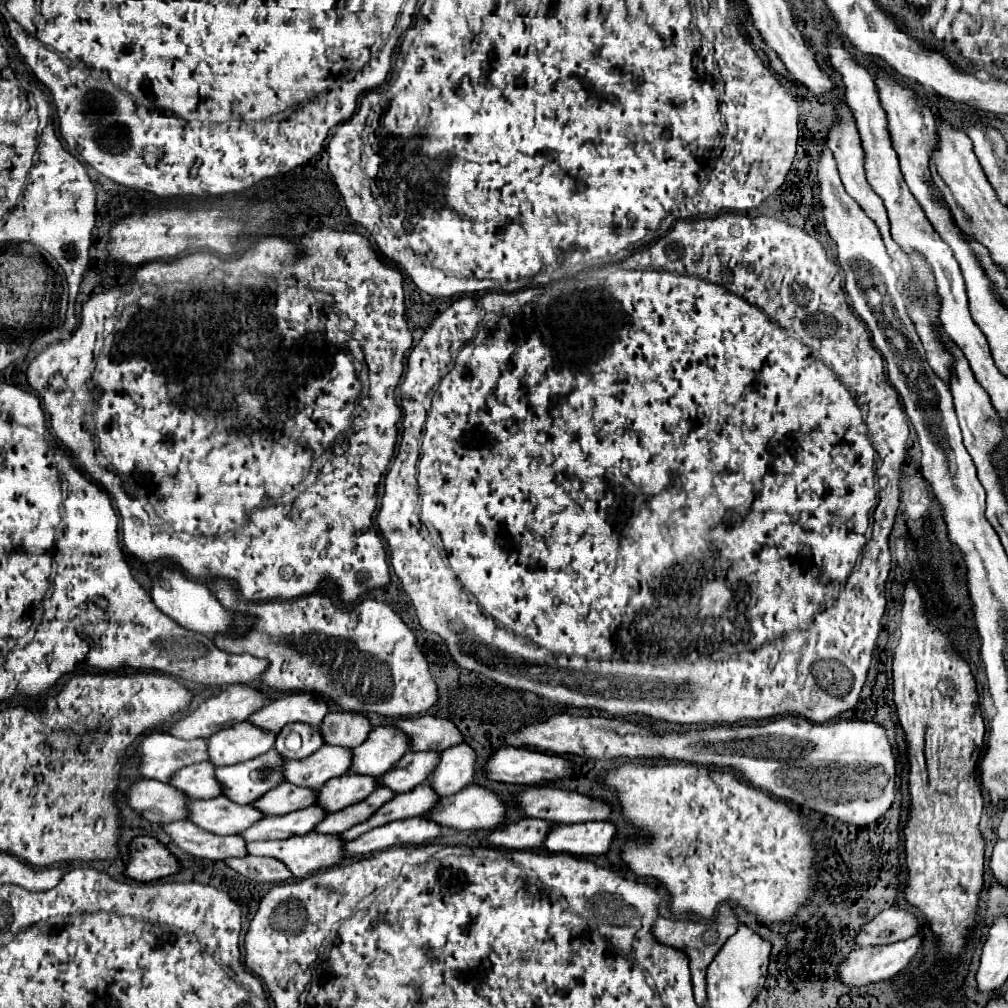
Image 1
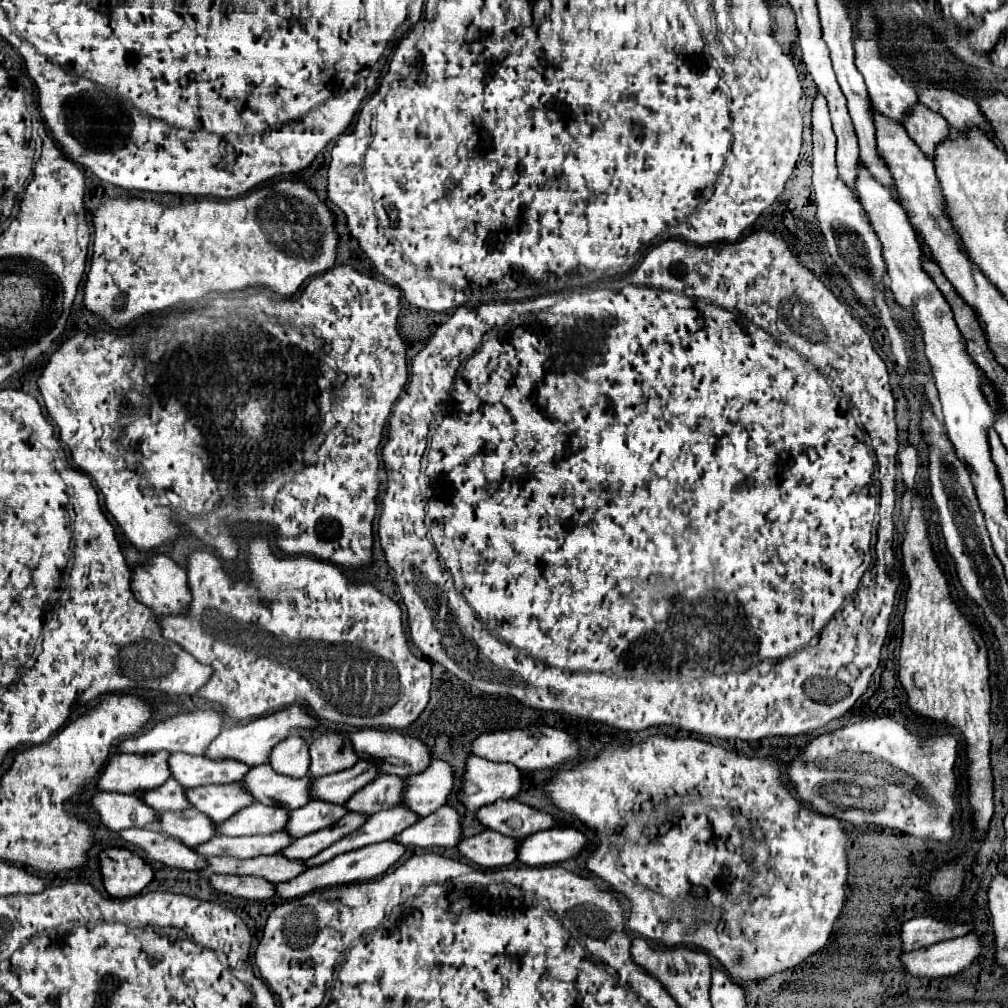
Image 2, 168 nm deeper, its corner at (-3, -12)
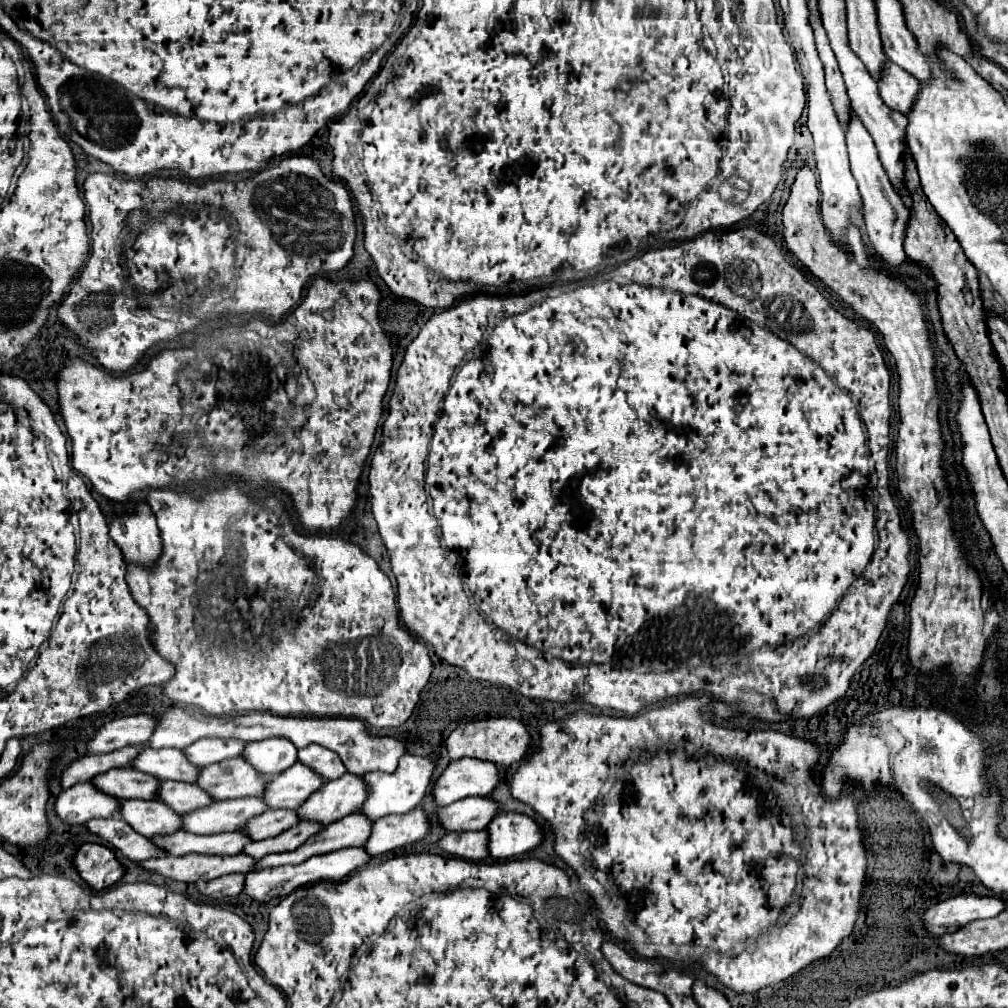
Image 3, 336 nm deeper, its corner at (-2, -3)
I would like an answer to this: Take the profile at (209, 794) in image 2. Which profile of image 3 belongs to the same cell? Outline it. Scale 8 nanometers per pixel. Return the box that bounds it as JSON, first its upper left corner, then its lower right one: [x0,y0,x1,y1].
[158,782,212,814]

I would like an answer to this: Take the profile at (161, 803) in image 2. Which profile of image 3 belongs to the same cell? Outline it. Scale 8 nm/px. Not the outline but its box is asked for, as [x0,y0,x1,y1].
[92,768,158,800]

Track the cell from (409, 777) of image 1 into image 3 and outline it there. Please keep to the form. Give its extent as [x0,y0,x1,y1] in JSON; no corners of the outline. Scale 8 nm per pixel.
[298,774,366,826]

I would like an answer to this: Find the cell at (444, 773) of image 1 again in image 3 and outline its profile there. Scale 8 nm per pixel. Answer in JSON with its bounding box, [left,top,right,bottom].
[358,754,434,822]

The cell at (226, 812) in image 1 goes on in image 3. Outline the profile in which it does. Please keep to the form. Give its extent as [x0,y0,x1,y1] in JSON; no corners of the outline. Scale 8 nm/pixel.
[120,800,180,838]

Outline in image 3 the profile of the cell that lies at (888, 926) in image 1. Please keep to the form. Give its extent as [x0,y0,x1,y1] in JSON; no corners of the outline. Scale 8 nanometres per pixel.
[922,894,1006,936]

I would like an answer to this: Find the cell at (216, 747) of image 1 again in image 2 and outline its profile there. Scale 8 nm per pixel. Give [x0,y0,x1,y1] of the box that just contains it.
[169,753,251,787]

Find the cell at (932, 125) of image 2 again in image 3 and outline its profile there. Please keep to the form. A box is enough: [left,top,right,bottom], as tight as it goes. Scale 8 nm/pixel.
[878,60,920,114]

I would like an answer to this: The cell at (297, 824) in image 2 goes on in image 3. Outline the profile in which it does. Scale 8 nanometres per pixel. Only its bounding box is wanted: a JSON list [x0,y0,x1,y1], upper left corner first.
[242,808,300,842]

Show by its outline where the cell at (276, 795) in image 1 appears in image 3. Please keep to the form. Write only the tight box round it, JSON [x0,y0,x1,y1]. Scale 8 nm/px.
[182,798,266,834]

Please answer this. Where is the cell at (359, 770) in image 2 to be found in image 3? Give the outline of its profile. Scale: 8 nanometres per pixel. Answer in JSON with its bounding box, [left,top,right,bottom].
[262,762,324,810]

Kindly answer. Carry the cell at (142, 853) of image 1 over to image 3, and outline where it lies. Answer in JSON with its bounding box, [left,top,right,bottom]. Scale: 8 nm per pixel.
[72,844,124,890]

